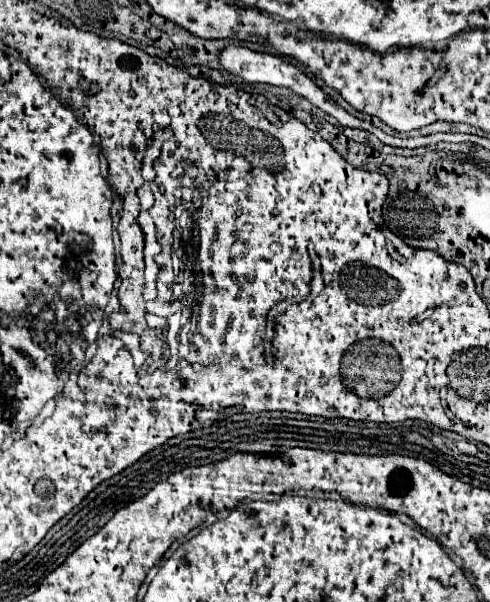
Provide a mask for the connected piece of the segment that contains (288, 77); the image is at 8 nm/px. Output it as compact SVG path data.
M227 47L225 51L219 53L219 61L221 61L221 65L223 65L223 69L225 69L227 73L239 75L241 79L245 79L245 81L249 81L249 83L267 83L267 85L277 85L277 87L287 87L287 89L291 89L293 93L297 93L297 95L309 99L315 107L319 107L319 109L323 109L325 113L329 113L331 117L335 117L343 127L365 129L365 131L377 135L385 145L393 145L393 147L409 147L409 149L413 149L413 147L423 147L423 137L401 139L401 137L395 137L395 135L387 135L387 133L383 133L383 131L377 129L373 123L367 123L367 121L361 121L361 119L353 117L353 115L347 113L343 107L339 107L333 99L329 99L329 97L323 93L323 89L321 89L319 85L315 85L315 83L313 83L303 71L299 71L295 65L283 61L281 57L275 57L275 55L269 55L269 53L257 53L257 51L251 51L251 49L247 49L247 47Z

